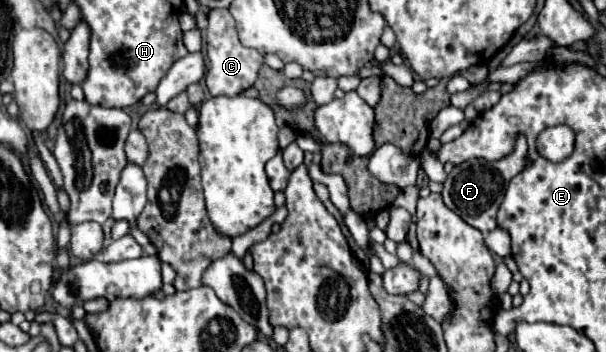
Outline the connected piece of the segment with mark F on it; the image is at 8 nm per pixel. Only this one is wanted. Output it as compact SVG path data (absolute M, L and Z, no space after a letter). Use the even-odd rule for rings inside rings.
M517 137L517 145L515 151L501 159L501 161L485 161L485 159L469 159L465 163L459 163L451 169L451 173L447 175L445 183L443 183L443 203L455 211L463 221L467 221L471 227L479 229L481 233L489 233L491 229L497 227L495 215L497 209L503 201L503 195L507 191L509 181L521 173L525 167L529 165L529 157L527 157L527 141L525 137Z

